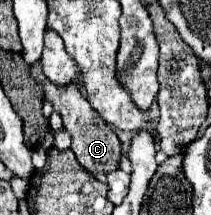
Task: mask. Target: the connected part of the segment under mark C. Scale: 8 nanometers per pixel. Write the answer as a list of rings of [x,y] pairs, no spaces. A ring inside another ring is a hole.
[[[35,61],[31,67],[31,79],[35,79],[37,85],[43,87],[43,99],[53,105],[53,111],[63,117],[63,127],[71,135],[71,149],[77,157],[77,161],[91,173],[109,173],[117,169],[117,161],[121,155],[121,143],[113,129],[99,117],[99,113],[89,105],[89,101],[79,93],[77,85],[69,83],[67,87],[53,85],[45,75],[43,67],[39,67],[39,61]]]

